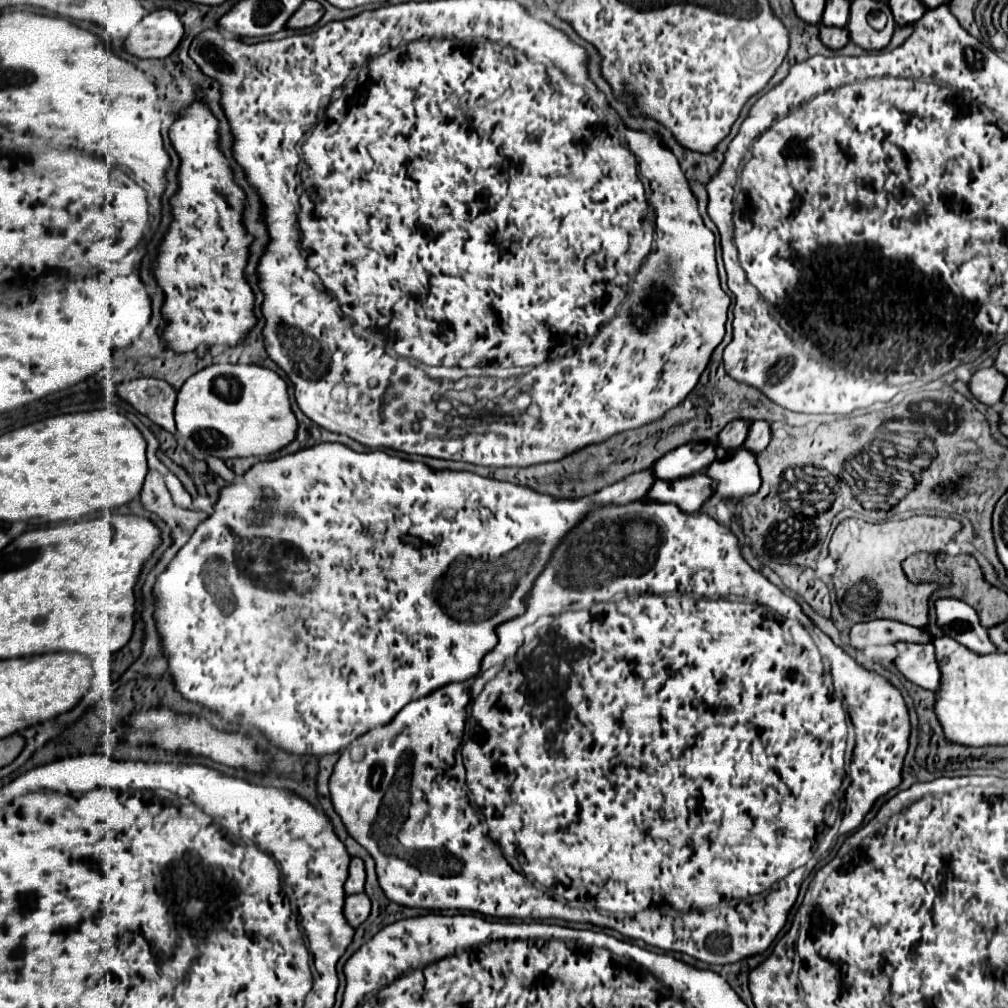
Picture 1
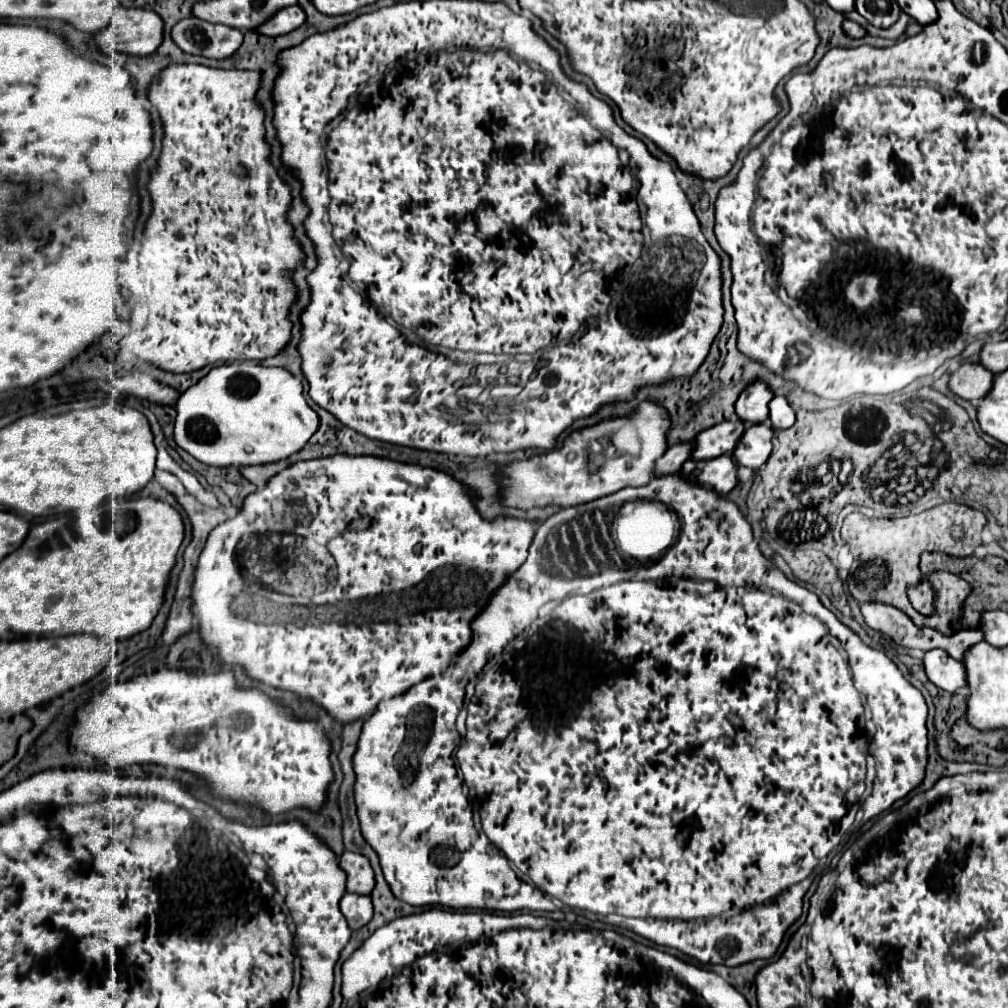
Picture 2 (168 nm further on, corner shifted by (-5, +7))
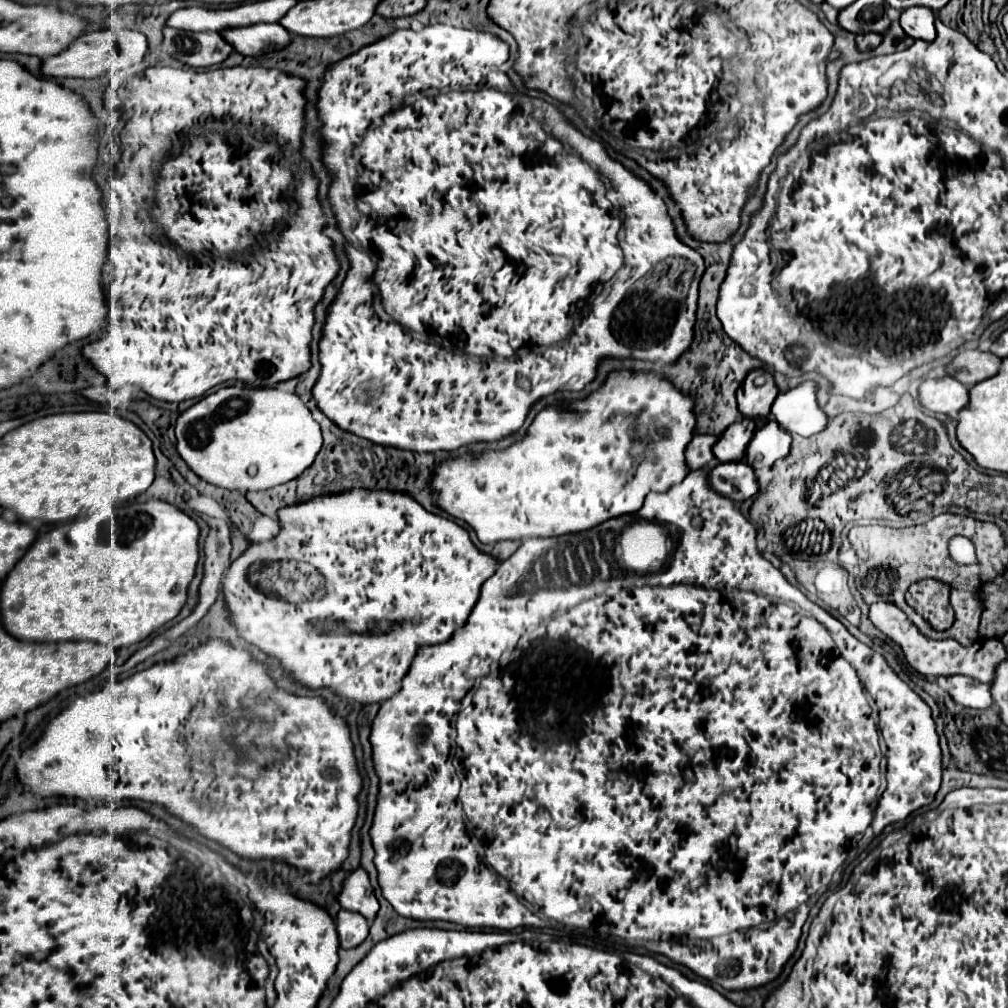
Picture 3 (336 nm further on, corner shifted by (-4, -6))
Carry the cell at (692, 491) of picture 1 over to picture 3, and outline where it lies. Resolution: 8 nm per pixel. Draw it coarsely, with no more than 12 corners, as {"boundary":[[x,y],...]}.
{"boundary":[[727,462],[709,470],[709,486],[733,502],[759,490],[745,462]]}

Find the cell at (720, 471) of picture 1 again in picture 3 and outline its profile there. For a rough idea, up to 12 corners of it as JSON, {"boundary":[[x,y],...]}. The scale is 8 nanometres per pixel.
{"boundary":[[777,422],[753,434],[745,462],[753,470],[769,468],[789,454],[791,434]]}

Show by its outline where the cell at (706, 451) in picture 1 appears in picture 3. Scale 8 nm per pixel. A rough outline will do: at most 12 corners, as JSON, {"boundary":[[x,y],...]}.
{"boundary":[[755,422],[731,424],[713,446],[719,462],[743,460]]}

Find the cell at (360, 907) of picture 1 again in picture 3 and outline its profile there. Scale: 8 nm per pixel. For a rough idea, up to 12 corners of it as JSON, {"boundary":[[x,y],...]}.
{"boundary":[[339,910],[341,948],[367,938],[369,922],[361,914]]}

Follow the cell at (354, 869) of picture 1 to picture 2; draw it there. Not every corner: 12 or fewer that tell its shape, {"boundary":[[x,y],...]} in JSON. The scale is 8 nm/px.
{"boundary":[[352,851],[340,857],[346,891],[370,895],[370,861]]}

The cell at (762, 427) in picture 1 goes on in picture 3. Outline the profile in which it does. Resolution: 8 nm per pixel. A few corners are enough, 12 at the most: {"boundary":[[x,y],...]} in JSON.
{"boundary":[[813,382],[777,396],[771,414],[785,432],[827,426]]}

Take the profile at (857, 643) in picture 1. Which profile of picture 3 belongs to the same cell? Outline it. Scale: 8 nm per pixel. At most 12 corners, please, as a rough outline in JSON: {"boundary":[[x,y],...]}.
{"boundary":[[891,602],[869,620],[925,676],[991,682],[1007,658],[999,638],[929,640]]}

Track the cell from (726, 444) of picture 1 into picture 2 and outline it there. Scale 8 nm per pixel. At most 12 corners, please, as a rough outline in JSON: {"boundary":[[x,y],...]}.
{"boundary":[[760,379],[750,383],[736,401],[746,423],[768,419],[774,397]]}

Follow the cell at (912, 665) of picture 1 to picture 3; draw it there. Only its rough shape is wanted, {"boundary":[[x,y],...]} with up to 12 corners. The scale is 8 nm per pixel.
{"boundary":[[949,676],[949,696],[967,708],[989,708],[989,686]]}

